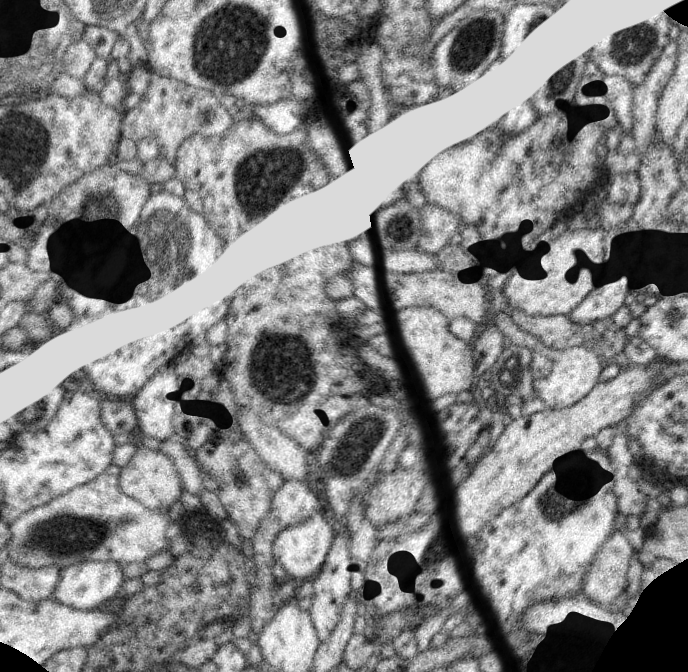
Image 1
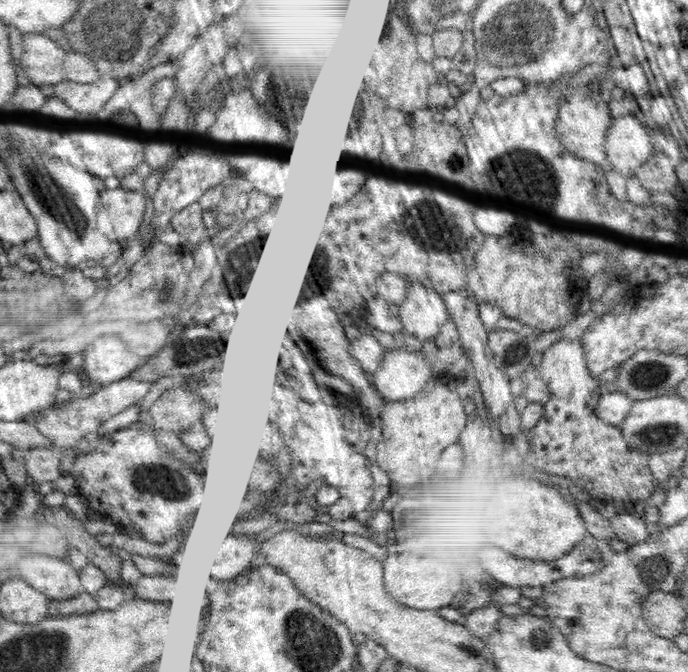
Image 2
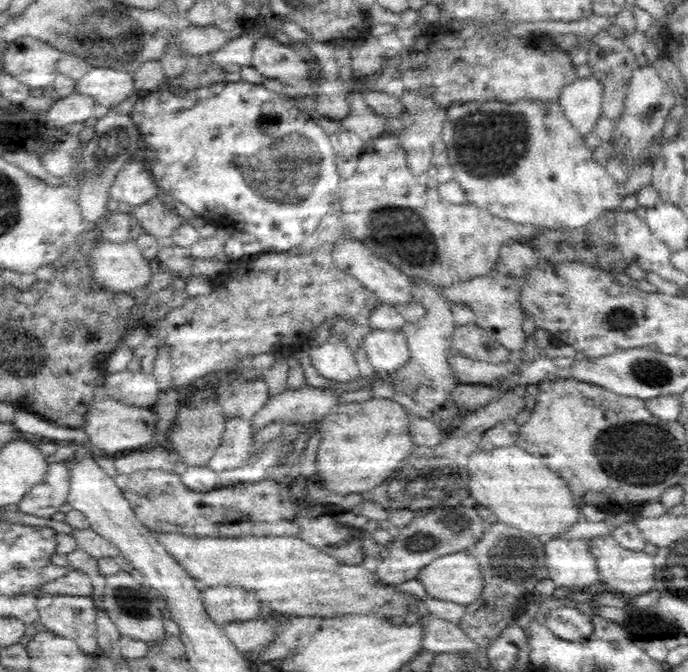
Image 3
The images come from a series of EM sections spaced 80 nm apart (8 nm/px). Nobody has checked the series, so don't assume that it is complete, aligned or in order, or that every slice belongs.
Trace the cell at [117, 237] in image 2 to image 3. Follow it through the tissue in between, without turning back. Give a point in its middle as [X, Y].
[123, 268]

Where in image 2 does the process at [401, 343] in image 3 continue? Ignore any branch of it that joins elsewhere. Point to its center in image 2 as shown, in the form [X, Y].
[426, 311]

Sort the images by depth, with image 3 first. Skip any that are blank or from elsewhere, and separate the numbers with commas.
3, 1, 2

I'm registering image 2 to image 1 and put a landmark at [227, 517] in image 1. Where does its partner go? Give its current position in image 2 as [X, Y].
[114, 293]

